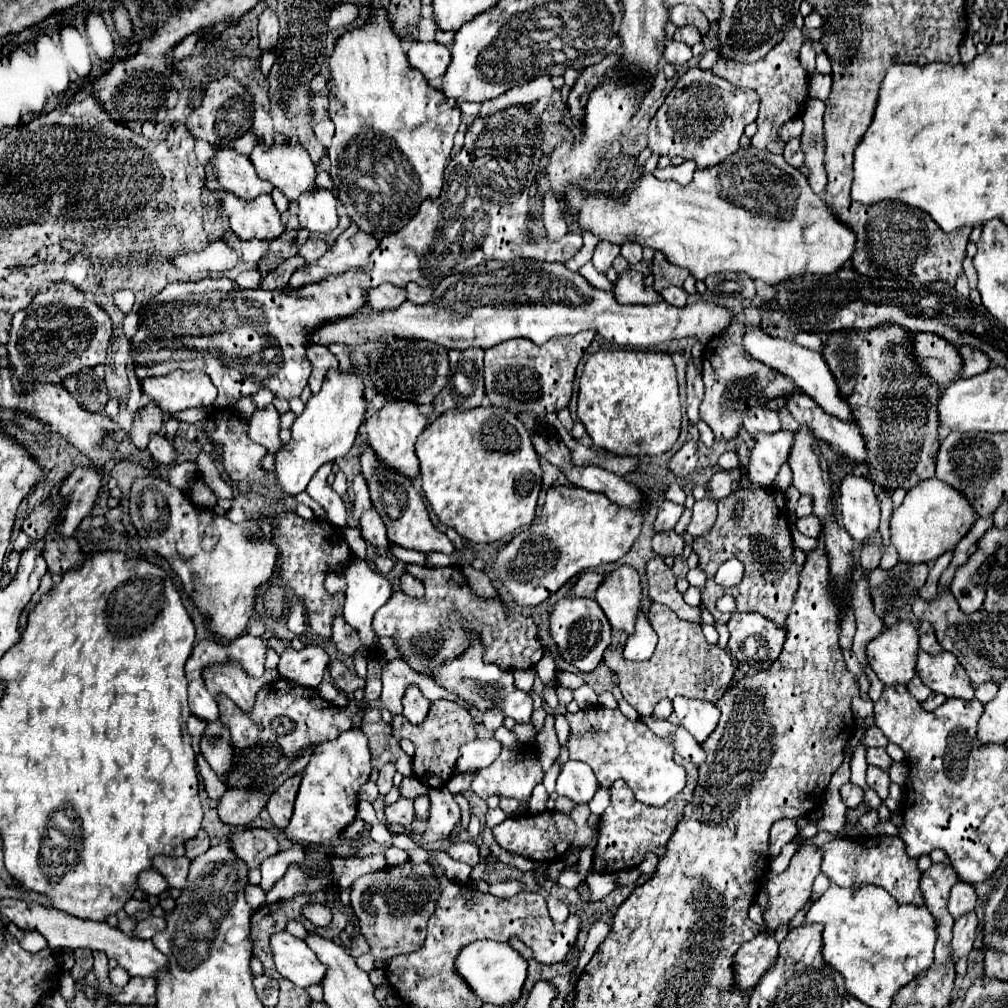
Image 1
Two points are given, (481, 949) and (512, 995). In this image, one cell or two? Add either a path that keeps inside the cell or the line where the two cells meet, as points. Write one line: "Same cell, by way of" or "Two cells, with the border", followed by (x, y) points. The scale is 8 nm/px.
Same cell, by way of (502, 970)

